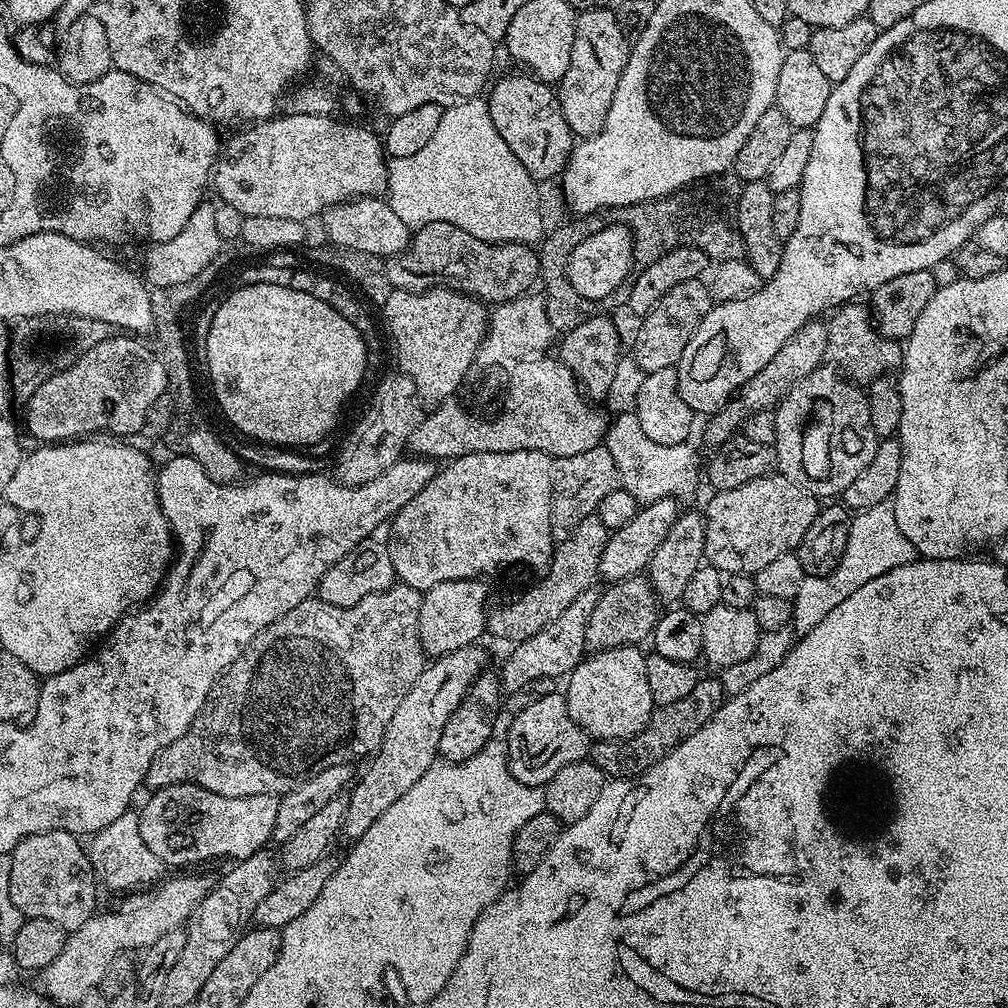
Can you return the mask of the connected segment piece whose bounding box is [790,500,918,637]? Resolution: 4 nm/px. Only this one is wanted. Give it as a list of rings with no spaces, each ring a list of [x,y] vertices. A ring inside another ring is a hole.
[[[891,500],[878,502],[878,506],[861,508],[852,516],[850,538],[846,538],[846,550],[842,550],[842,558],[838,558],[838,566],[825,576],[805,576],[798,594],[792,599],[791,629],[797,637],[810,634],[830,610],[835,610],[841,602],[846,602],[850,594],[854,594],[866,582],[886,574],[898,566],[906,566],[917,559],[916,547],[898,530],[898,522],[894,518],[894,506]]]

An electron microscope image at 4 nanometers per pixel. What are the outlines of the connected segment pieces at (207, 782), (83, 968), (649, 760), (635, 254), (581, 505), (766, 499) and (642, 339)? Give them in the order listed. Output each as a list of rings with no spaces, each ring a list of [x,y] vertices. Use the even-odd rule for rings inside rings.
[[[395,583],[386,592],[370,594],[362,598],[349,608],[342,606],[330,606],[330,602],[322,602],[319,598],[304,600],[294,610],[282,614],[270,626],[263,628],[259,634],[242,650],[242,654],[229,666],[212,687],[208,700],[202,706],[200,713],[194,718],[192,725],[170,746],[158,750],[154,754],[154,762],[150,762],[150,770],[146,770],[144,784],[149,789],[155,790],[174,786],[175,784],[197,784],[214,794],[222,794],[226,798],[246,798],[266,794],[279,797],[281,794],[297,788],[298,785],[318,774],[323,768],[338,766],[355,761],[355,756],[371,757],[380,749],[382,738],[386,734],[386,726],[390,726],[390,718],[394,718],[394,710],[398,710],[398,702],[406,698],[406,690],[414,686],[418,674],[422,674],[426,667],[424,647],[418,634],[418,614],[420,613],[421,589],[411,588],[402,583]]]
[[[172,875],[176,876],[169,880],[161,879],[155,887],[148,886],[125,895],[121,899],[125,900],[113,912],[100,910],[95,916],[82,922],[82,926],[78,926],[69,935],[66,946],[62,946],[62,954],[58,954],[58,958],[54,958],[54,962],[50,962],[50,966],[39,973],[38,980],[44,983],[44,995],[49,996],[58,1006],[76,1004],[94,992],[102,982],[102,974],[106,974],[110,962],[123,957],[127,948],[146,949],[158,942],[162,934],[170,934],[170,930],[175,928],[184,928],[202,898],[206,898],[206,894],[212,889],[214,880],[208,876]]]
[[[701,678],[694,690],[686,694],[686,698],[670,702],[670,706],[656,708],[648,725],[638,734],[625,740],[596,740],[590,748],[590,759],[598,766],[598,770],[604,772],[605,777],[631,780],[633,776],[640,776],[650,770],[650,766],[662,762],[662,758],[666,758],[666,754],[670,754],[682,741],[690,738],[694,730],[702,730],[702,726],[710,722],[710,718],[722,707],[725,699],[726,693],[719,679]]]
[[[721,174],[697,182],[662,200],[632,204],[626,210],[626,223],[632,229],[632,262],[637,269],[658,262],[662,254],[682,246],[694,246],[707,254],[709,261],[739,260],[744,255],[742,234],[736,221],[736,203],[742,181],[734,174]]]
[[[604,446],[586,450],[586,454],[562,456],[555,461],[552,470],[552,531],[556,534],[572,532],[582,518],[595,513],[598,502],[610,494],[610,490],[621,487],[618,466]]]
[[[779,474],[754,478],[746,486],[716,492],[713,497],[708,509],[702,512],[706,526],[704,554],[707,563],[720,573],[755,574],[762,566],[774,562],[778,554],[799,548],[806,530],[810,530],[810,522],[814,522],[822,507],[812,493]]]
[[[703,279],[681,282],[650,310],[640,321],[640,329],[636,332],[636,345],[632,352],[636,355],[636,364],[641,368],[641,373],[652,372],[654,370],[665,369],[666,367],[675,368],[680,363],[682,354],[702,318],[713,306],[712,289]]]

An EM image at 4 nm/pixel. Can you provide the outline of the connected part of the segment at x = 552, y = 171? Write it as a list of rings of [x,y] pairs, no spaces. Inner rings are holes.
[[[531,74],[524,76],[504,76],[496,85],[491,85],[487,93],[488,109],[490,110],[490,122],[494,122],[494,130],[502,134],[502,139],[506,141],[506,146],[514,150],[514,158],[526,166],[528,173],[532,175],[533,180],[543,182],[543,180],[552,180],[563,173],[564,167],[568,165],[568,156],[574,147],[574,137],[570,126],[566,126],[566,114],[562,114],[560,97],[554,91],[553,85],[545,84],[542,80],[537,80]]]

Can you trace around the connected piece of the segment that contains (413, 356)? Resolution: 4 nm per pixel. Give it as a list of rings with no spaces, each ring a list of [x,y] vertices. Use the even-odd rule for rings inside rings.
[[[426,288],[423,292],[393,290],[382,305],[388,319],[388,332],[392,335],[392,348],[396,351],[399,371],[409,376],[416,387],[416,394],[425,405],[435,406],[455,397],[460,383],[481,355],[480,343],[490,332],[490,312],[484,301],[452,288]]]

